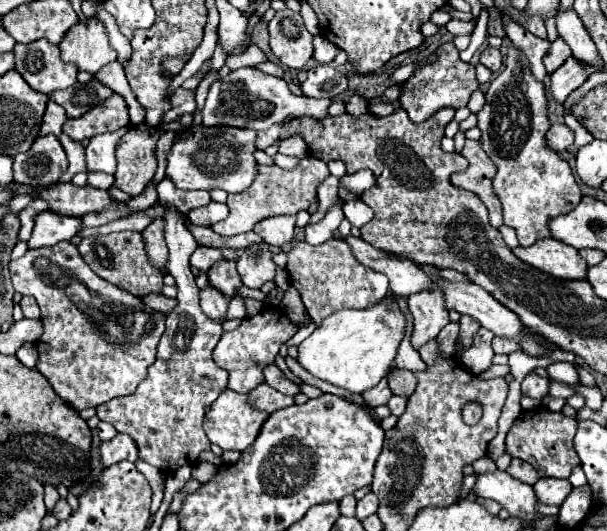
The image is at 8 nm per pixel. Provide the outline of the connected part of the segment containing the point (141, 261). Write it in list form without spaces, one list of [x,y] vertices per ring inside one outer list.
[[[117,232],[117,234],[95,234],[87,236],[81,246],[81,254],[85,256],[89,268],[101,276],[103,280],[129,290],[135,296],[147,296],[151,292],[163,290],[163,274],[151,266],[151,262],[145,256],[143,240],[139,232]]]

